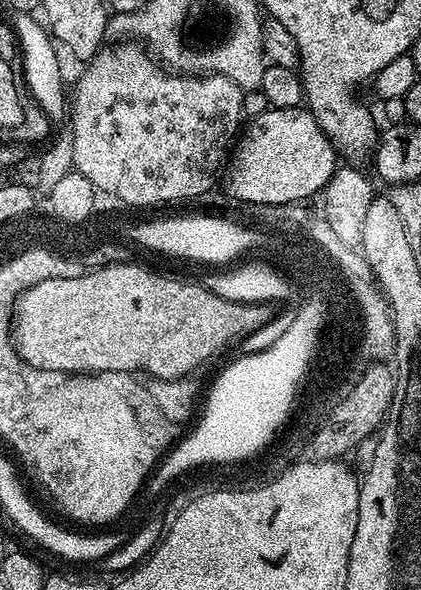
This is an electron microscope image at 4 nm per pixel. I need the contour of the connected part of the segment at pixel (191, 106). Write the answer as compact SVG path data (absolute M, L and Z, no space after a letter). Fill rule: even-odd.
M126 39L121 43L114 43L114 46L109 49L109 47L103 47L99 49L98 53L93 57L91 61L85 66L86 69L82 74L78 77L78 86L73 86L72 89L72 100L68 105L68 126L70 125L70 129L68 129L68 135L72 139L72 159L74 160L74 169L80 175L84 175L84 179L88 179L88 183L92 183L95 187L95 190L99 194L107 193L110 197L115 197L118 201L123 201L126 205L166 205L169 201L190 201L193 197L202 197L206 192L209 191L210 188L214 185L214 180L219 180L220 170L223 168L224 162L227 160L228 154L231 152L232 146L235 144L236 138L240 133L240 126L244 121L244 114L242 112L242 95L244 92L243 86L237 85L234 82L234 78L232 77L224 77L220 73L211 73L209 75L197 75L198 77L178 77L182 75L175 75L173 72L167 71L137 40L134 39Z

